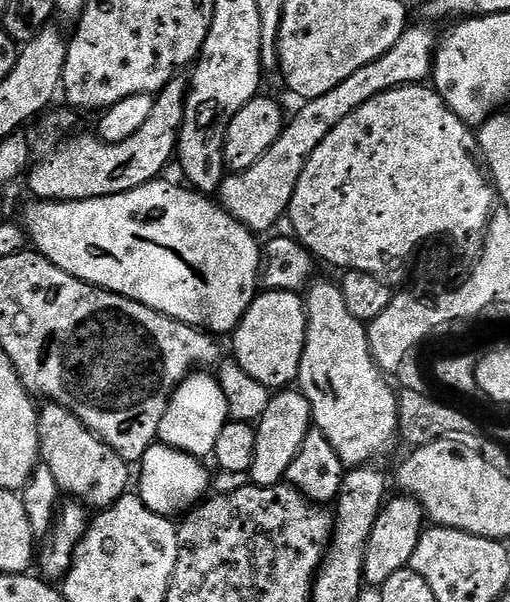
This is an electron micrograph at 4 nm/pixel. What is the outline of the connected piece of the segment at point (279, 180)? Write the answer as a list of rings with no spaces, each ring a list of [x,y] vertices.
[[[428,26],[408,27],[401,39],[383,57],[373,63],[361,67],[361,71],[353,71],[345,83],[337,83],[333,91],[325,91],[325,95],[304,100],[303,105],[295,113],[295,118],[288,120],[283,126],[281,135],[269,147],[269,151],[253,167],[240,173],[231,173],[224,177],[217,190],[217,201],[226,213],[236,217],[239,222],[256,235],[270,234],[279,220],[287,217],[287,209],[293,199],[293,191],[299,182],[301,171],[305,171],[307,160],[313,155],[316,147],[345,119],[345,115],[353,115],[361,103],[373,99],[390,89],[402,85],[418,85],[426,82],[433,73],[433,58],[437,48],[437,37],[427,29]]]

